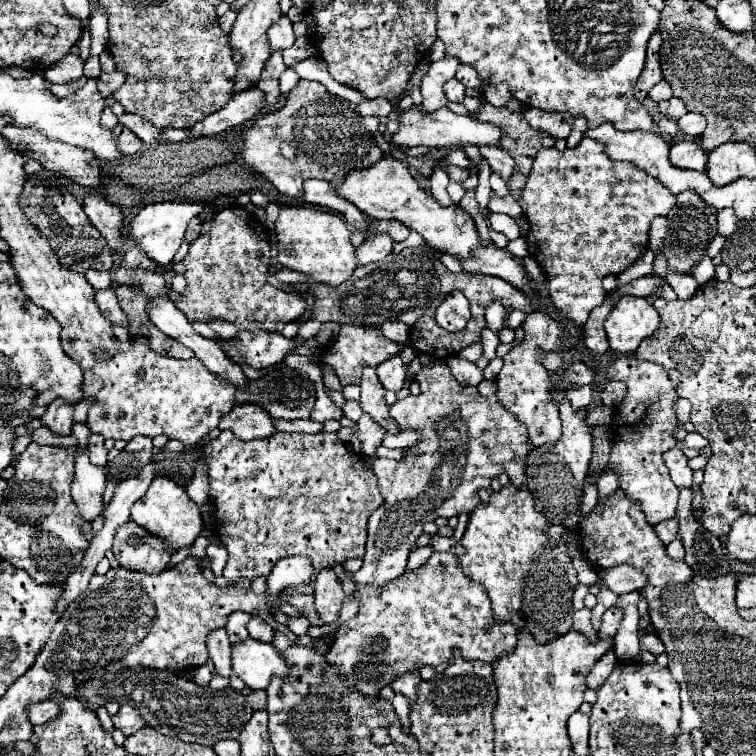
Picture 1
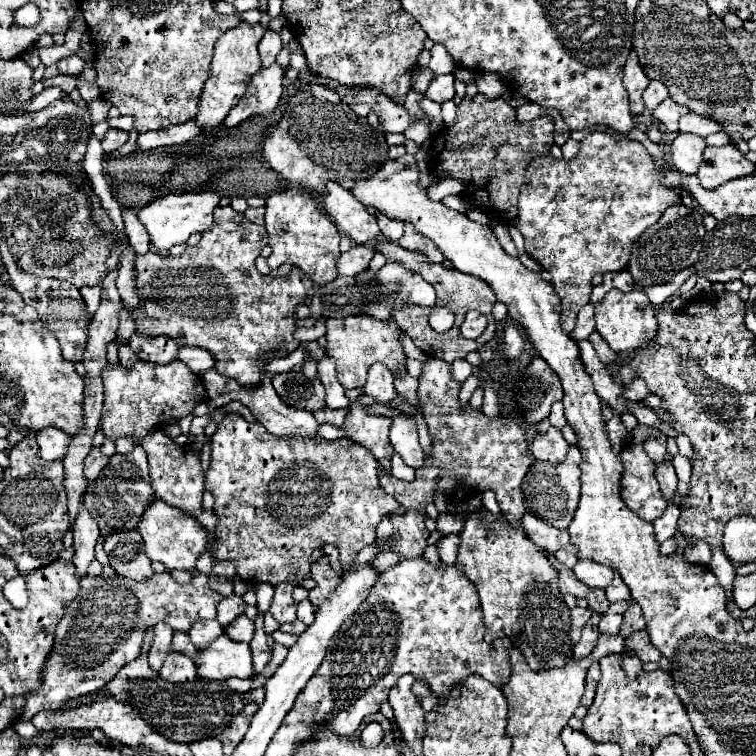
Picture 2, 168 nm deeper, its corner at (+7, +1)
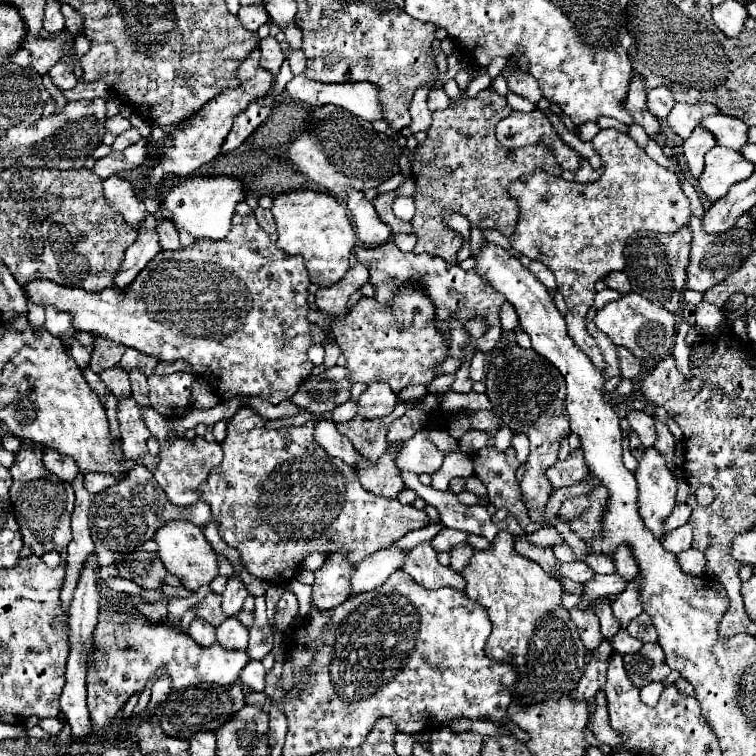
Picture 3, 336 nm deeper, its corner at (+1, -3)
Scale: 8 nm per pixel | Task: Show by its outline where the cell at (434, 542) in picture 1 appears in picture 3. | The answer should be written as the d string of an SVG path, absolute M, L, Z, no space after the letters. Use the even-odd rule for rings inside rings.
M461 543L457 547L451 549L451 569L455 569L457 573L463 571L463 567L467 565L467 561L473 557L473 547L469 543Z

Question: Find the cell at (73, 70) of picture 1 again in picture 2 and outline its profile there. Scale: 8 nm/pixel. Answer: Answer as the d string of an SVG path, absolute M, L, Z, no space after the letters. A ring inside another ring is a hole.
M75 53L69 57L63 57L61 61L57 61L55 65L45 69L45 77L55 77L55 75L79 75L85 67L85 61Z

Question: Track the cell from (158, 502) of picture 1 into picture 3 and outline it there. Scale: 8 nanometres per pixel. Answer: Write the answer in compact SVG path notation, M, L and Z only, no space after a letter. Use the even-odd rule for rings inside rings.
M169 521L155 533L155 543L159 545L159 557L169 573L179 577L183 581L185 589L199 589L201 585L211 583L219 571L217 571L217 555L211 547L211 543L203 537L201 527L193 525L191 521Z

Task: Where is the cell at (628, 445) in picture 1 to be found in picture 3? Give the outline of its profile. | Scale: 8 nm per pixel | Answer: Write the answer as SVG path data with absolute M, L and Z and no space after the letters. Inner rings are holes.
M653 447L645 449L639 467L635 469L635 477L639 483L639 515L653 535L663 537L663 521L675 507L677 479L667 471L663 457L659 457Z

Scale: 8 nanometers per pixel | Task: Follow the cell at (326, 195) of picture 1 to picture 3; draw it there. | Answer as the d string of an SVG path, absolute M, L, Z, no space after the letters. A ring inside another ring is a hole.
M347 191L347 209L353 215L357 237L363 245L377 247L389 241L391 227L377 217L373 203L369 203L361 191Z

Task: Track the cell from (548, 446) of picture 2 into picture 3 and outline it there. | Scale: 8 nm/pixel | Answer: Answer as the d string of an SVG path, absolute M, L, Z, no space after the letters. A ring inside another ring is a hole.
M573 449L565 461L557 461L551 469L547 469L547 479L555 489L565 485L577 485L583 481L583 477L589 477L589 473L587 465L583 465L581 449Z

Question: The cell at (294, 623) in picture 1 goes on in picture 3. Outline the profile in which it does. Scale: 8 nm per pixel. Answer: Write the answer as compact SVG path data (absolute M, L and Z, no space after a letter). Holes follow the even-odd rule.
M287 589L283 593L283 597L279 599L279 603L277 603L277 611L275 611L275 625L277 625L277 629L285 631L293 623L295 615L297 615L297 597L295 597L295 593L291 593Z

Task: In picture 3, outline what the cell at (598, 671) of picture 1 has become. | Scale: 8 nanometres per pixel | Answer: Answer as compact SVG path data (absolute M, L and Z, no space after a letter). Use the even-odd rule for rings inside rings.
M603 689L595 693L595 701L589 703L589 725L587 729L605 745L619 745L619 733L615 733L609 725L605 693Z

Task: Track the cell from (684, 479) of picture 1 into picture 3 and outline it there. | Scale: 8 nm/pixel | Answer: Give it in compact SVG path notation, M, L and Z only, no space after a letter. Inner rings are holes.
M631 411L627 419L629 419L631 429L639 435L643 447L653 447L653 443L657 441L657 431L655 431L653 417L647 415L645 411Z

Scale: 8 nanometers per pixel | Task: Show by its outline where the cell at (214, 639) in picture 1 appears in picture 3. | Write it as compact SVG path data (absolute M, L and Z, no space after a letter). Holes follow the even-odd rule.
M199 617L193 619L193 623L191 623L191 627L189 627L189 637L191 637L195 643L199 643L201 647L211 647L211 645L217 641L217 637L215 637L215 627L213 627L211 623L199 619Z

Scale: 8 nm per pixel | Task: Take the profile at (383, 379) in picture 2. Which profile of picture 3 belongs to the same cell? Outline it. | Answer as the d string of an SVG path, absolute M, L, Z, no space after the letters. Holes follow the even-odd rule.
M375 381L363 391L359 405L361 405L359 415L363 417L369 417L369 419L385 417L395 409L397 395L391 391L387 381Z

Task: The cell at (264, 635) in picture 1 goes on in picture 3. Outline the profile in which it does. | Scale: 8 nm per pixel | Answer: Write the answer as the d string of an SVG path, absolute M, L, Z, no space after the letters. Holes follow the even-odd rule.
M235 617L225 619L219 627L217 627L217 641L225 647L225 649L239 649L239 651L247 651L247 641L249 641L249 629Z

